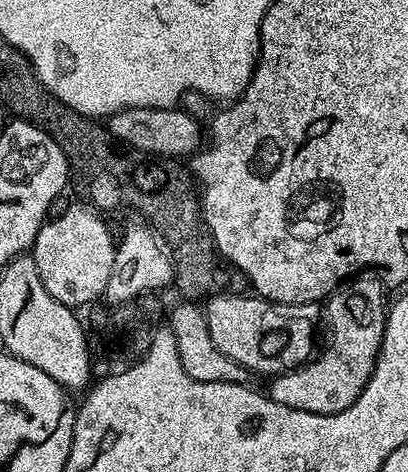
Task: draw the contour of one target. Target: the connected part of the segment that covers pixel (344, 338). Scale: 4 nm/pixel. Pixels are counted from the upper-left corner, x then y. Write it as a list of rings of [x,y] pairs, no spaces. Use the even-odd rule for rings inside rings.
[[[357,276],[346,281],[329,295],[324,303],[325,314],[329,317],[329,343],[321,355],[310,357],[296,370],[284,371],[270,381],[273,383],[267,387],[267,393],[275,404],[299,412],[338,414],[357,399],[377,363],[387,313],[386,291],[382,283],[365,277],[369,276]]]

